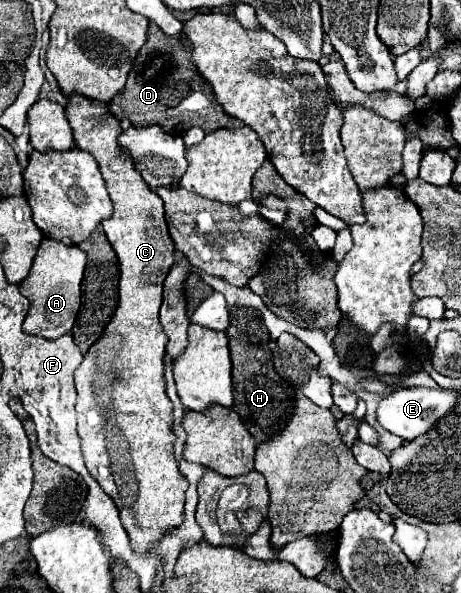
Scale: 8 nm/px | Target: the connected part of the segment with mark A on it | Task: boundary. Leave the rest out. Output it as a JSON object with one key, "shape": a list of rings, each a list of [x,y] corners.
{"shape":[[[44,238],[40,242],[32,268],[28,276],[20,282],[20,294],[30,300],[30,308],[22,324],[24,326],[22,330],[26,334],[36,334],[54,340],[72,330],[80,308],[80,296],[82,296],[80,282],[84,276],[84,266],[86,266],[86,254],[80,248],[66,246],[50,238]]]}

